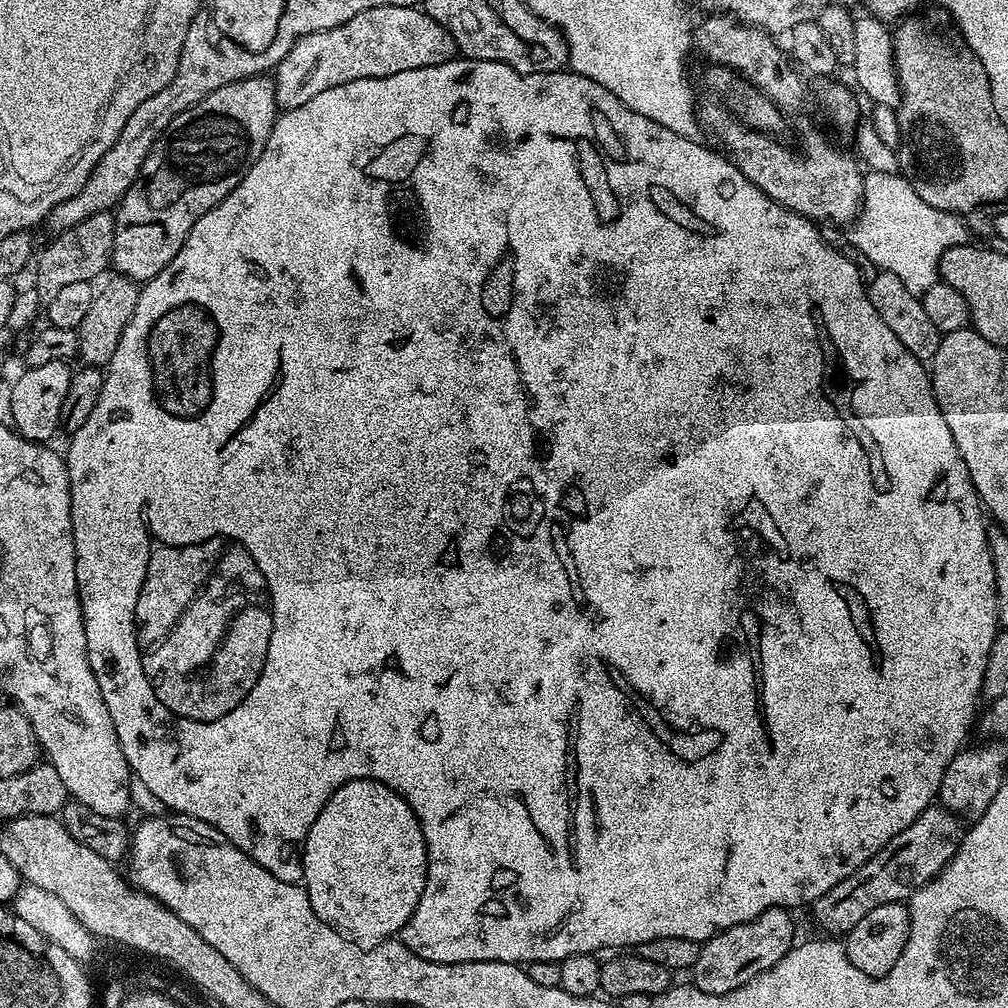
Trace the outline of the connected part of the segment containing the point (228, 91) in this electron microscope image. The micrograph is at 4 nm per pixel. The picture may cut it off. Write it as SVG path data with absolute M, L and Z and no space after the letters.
M264 74L230 82L214 90L214 94L202 98L202 102L190 106L190 110L178 114L178 118L170 122L160 141L150 150L140 176L115 209L116 230L111 267L116 268L119 275L137 282L158 275L176 257L178 250L182 250L194 222L198 222L198 218L202 218L202 214L211 208L216 208L218 202L222 202L222 198L226 198L238 182L242 182L250 166L258 162L262 150L266 150L277 115L276 82Z

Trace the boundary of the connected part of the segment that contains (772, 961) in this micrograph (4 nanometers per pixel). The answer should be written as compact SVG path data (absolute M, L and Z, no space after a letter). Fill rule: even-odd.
M771 908L750 922L730 926L700 944L700 953L690 969L691 983L706 994L726 994L746 986L758 974L769 972L792 947L796 936L793 913L787 908Z

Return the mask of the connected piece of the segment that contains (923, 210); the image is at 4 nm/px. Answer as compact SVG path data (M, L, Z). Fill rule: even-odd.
M869 171L864 177L864 202L862 211L847 229L848 240L873 264L873 269L881 272L898 274L910 294L923 297L930 286L940 280L942 254L959 244L969 243L968 228L964 225L965 217L955 212L930 206L914 190L907 175Z

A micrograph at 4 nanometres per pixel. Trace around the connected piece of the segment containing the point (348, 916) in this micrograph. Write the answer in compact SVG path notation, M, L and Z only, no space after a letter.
M351 780L346 782L328 799L326 806L322 806L314 826L310 826L308 837L304 839L302 859L304 861L302 884L308 890L312 908L333 928L357 942L383 942L399 934L414 914L414 910L422 898L422 890L426 886L426 878L428 877L428 847L424 841L424 831L420 825L420 819L416 817L414 810L405 802L403 796L398 795L390 786L386 786L377 780Z

